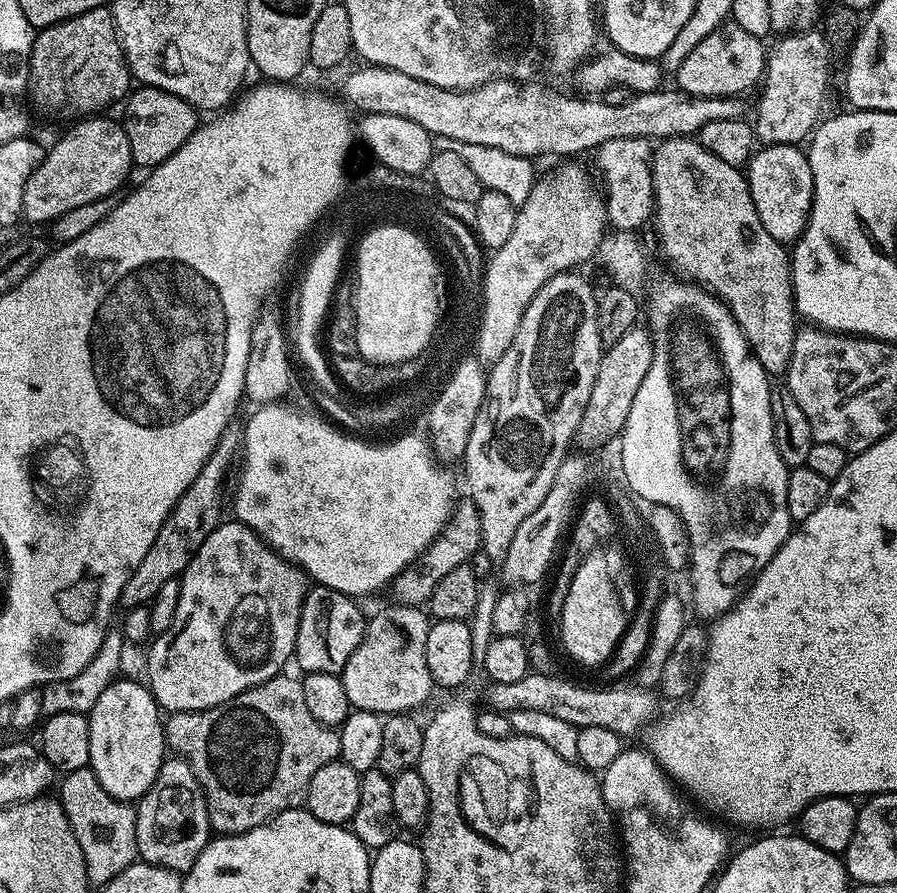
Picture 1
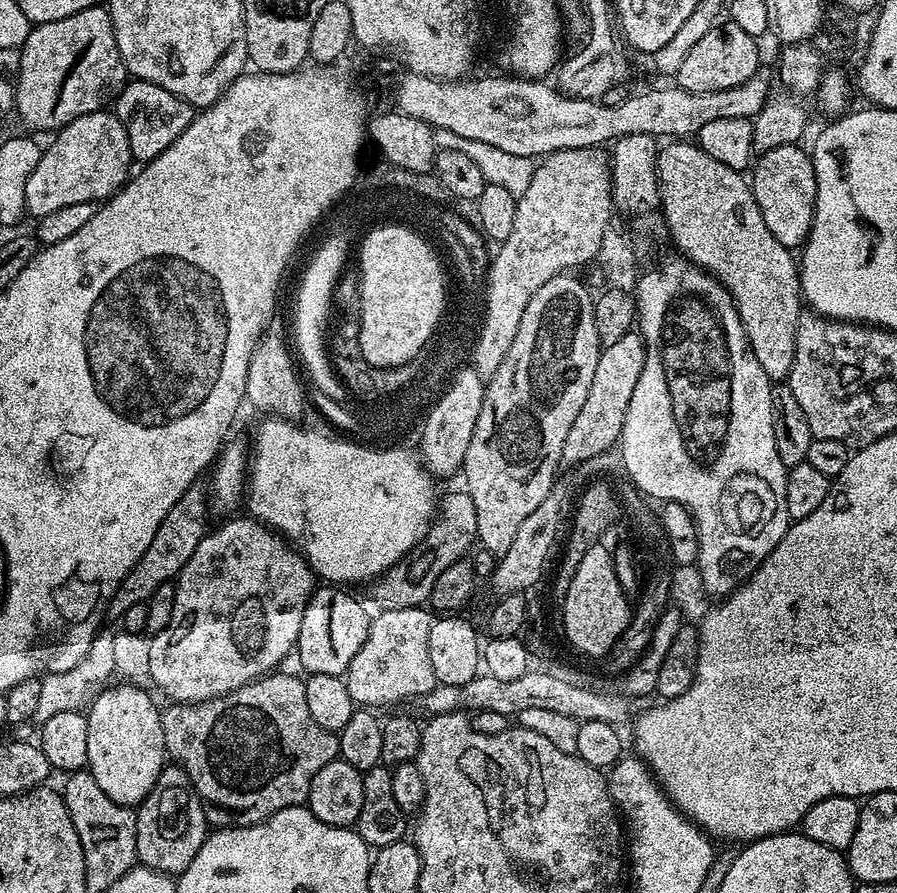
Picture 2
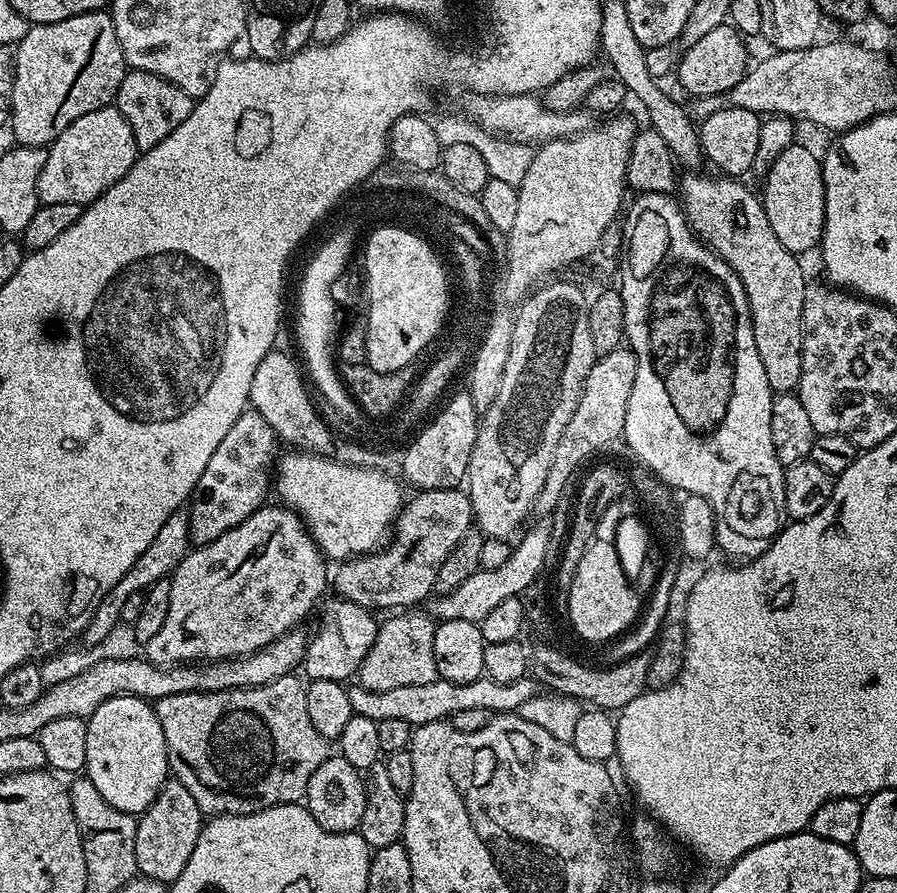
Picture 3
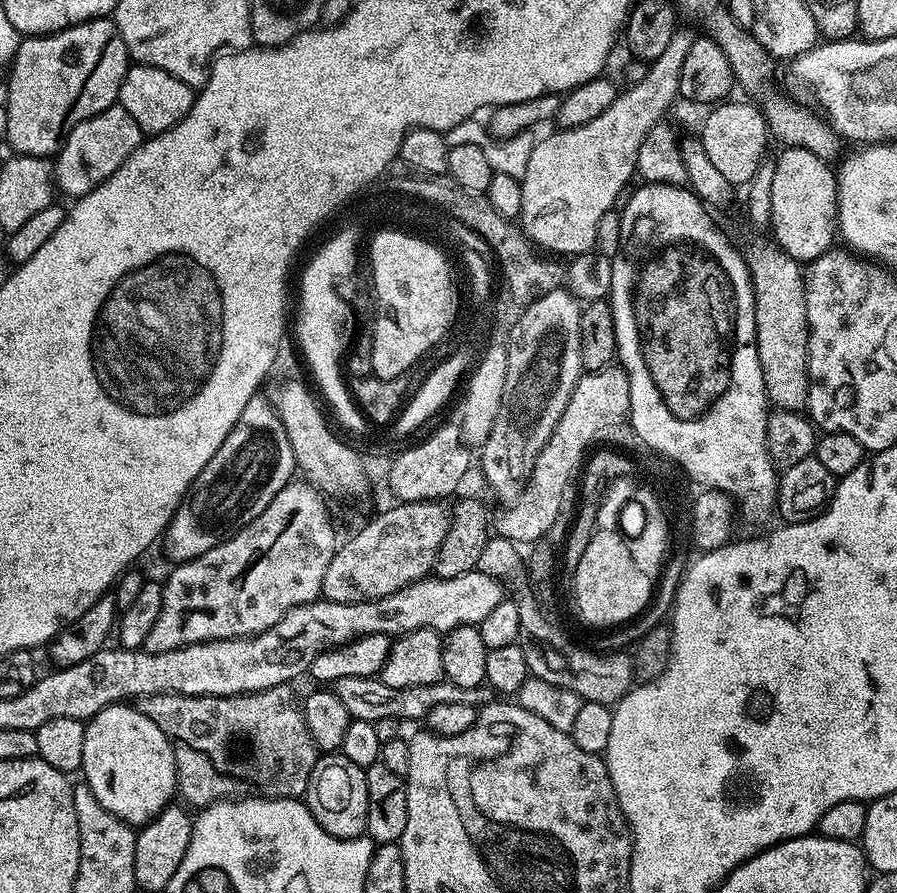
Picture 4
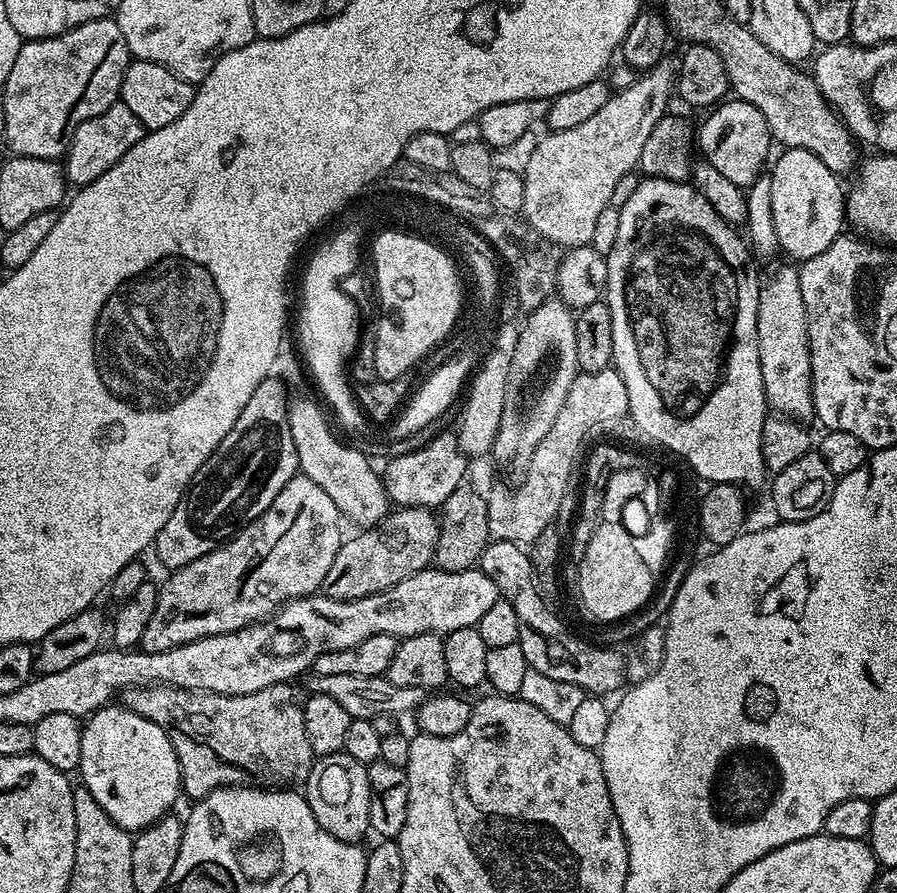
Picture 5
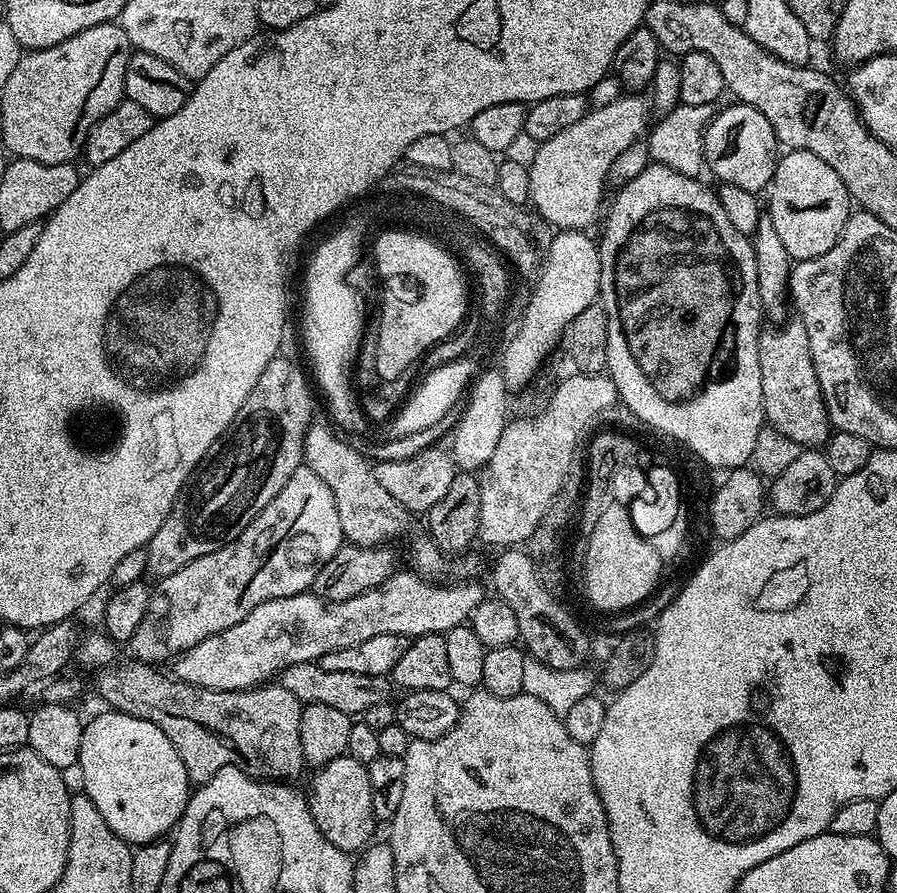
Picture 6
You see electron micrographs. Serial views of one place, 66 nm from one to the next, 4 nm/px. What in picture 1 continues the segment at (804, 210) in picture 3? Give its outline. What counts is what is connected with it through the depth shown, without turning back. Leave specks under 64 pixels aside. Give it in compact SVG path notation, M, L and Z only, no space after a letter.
M766 144L757 147L746 165L750 186L750 198L754 198L754 210L762 218L766 231L788 246L800 239L812 213L814 198L814 174L810 170L807 151L795 144Z

